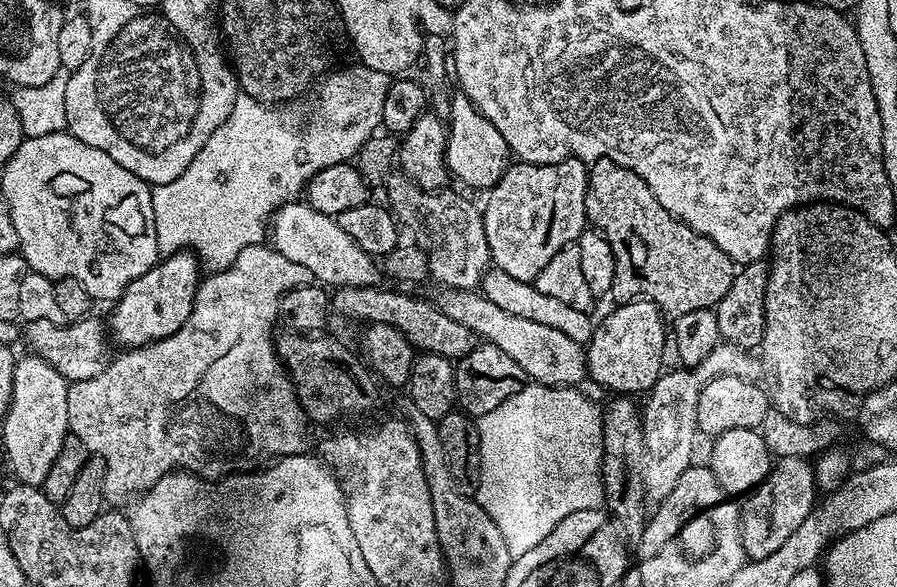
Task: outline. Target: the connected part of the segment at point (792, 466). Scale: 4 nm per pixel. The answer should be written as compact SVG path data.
M805 458L777 459L768 477L752 489L742 504L740 529L745 557L748 560L770 558L770 554L774 554L774 550L778 550L778 546L782 546L782 542L786 542L786 538L806 522L817 503L815 467Z

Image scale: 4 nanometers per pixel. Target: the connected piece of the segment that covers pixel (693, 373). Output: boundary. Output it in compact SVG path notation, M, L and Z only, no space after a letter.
M721 342L716 345L698 366L686 368L677 367L677 372L665 371L658 378L651 392L647 393L642 404L642 415L644 418L644 455L643 478L646 482L648 499L652 502L665 500L678 486L678 478L686 474L688 468L693 467L696 456L696 436L701 435L698 426L698 398L706 386L719 376L737 376L747 380L759 377L762 372L762 364L756 360L751 351L747 348L739 348L736 344Z

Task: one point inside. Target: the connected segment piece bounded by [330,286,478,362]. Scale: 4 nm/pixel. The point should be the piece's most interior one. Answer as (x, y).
(423, 324)

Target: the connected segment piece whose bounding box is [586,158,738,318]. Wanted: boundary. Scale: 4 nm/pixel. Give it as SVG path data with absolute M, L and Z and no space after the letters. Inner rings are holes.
M610 158L591 161L588 169L588 189L586 190L587 223L595 231L603 234L606 242L610 242L610 250L614 250L614 286L610 293L616 304L629 304L632 300L649 300L660 307L665 317L675 318L690 314L692 310L703 308L715 309L722 298L726 298L726 290L734 282L738 268L731 258L722 254L710 238L698 234L690 226L686 226L646 186L634 170L614 162Z

